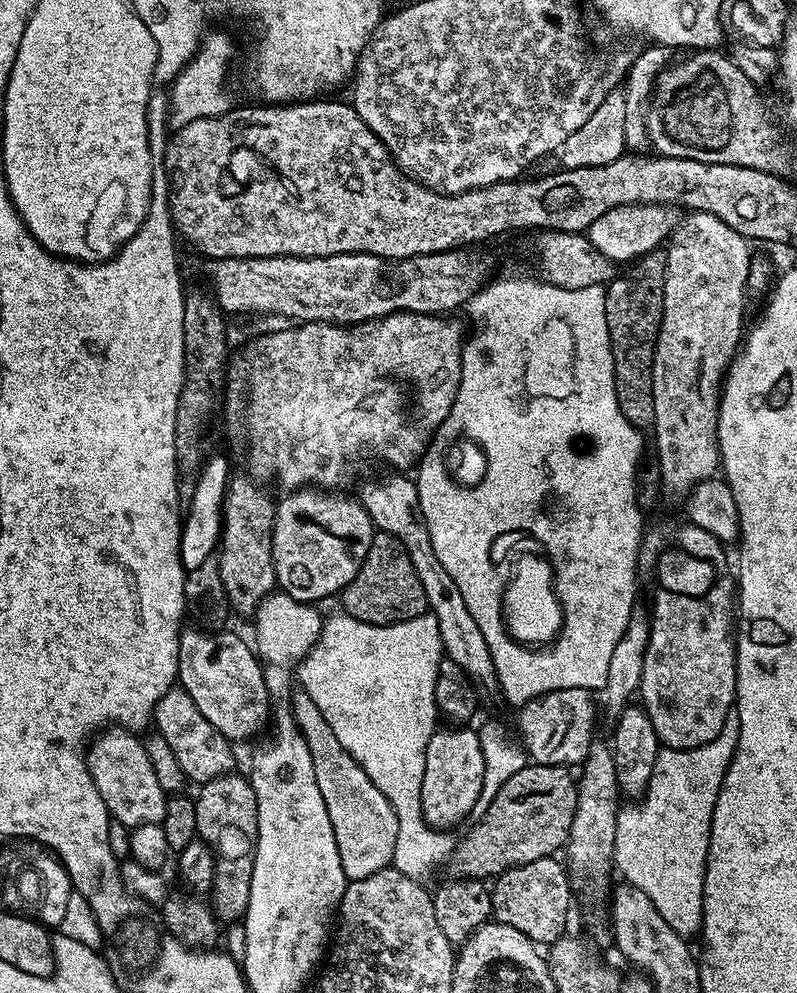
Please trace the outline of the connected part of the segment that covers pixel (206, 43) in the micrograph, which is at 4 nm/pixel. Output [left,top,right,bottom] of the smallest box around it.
[168,31,234,130]

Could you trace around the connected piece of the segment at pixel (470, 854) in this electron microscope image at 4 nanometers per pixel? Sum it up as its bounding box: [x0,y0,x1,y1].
[450,762,578,880]

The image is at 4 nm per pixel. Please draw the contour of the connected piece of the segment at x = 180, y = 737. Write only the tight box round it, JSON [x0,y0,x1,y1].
[152,686,236,785]

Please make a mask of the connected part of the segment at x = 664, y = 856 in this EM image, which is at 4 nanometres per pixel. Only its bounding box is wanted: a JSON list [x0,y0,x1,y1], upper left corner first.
[614,709,740,939]

